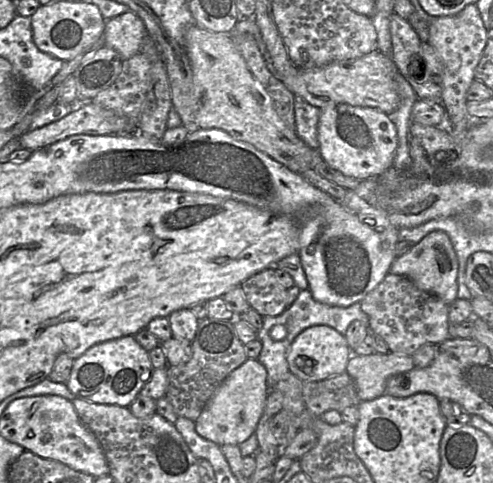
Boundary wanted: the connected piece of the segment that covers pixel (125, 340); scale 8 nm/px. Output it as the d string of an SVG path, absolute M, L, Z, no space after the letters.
M123 336L98 343L75 359L65 384L76 397L83 400L129 407L151 377L153 369L149 352L134 336Z

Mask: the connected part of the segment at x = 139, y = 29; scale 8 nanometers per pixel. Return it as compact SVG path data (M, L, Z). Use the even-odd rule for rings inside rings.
M130 10L106 20L104 46L116 51L123 61L141 52L146 34L141 18Z

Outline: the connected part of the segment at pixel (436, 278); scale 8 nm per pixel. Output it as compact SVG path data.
M445 232L429 233L409 252L397 257L389 273L409 278L419 289L439 297L449 306L458 299L458 260L452 242Z

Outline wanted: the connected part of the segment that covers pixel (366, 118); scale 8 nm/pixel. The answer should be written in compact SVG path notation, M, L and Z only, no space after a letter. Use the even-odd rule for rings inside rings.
M348 104L329 105L320 112L318 151L331 168L362 181L376 177L393 166L398 135L389 115L378 109Z

